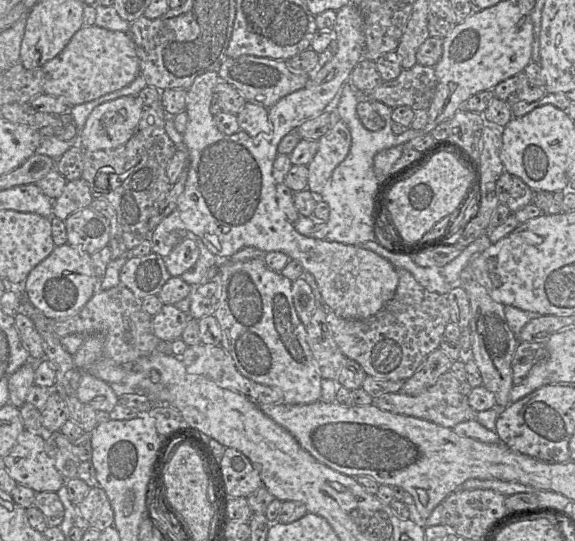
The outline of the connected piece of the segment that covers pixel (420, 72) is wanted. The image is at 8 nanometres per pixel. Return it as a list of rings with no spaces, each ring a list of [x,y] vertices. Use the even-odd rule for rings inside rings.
[[[416,63],[409,69],[402,69],[397,78],[383,81],[378,87],[359,93],[360,100],[379,101],[391,108],[409,106],[417,111],[429,108],[436,86],[434,67]]]

